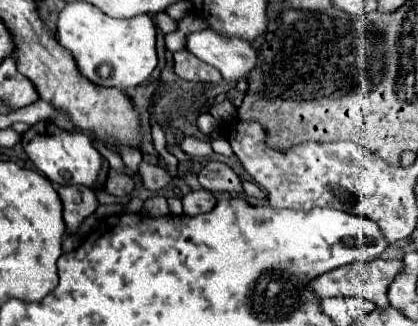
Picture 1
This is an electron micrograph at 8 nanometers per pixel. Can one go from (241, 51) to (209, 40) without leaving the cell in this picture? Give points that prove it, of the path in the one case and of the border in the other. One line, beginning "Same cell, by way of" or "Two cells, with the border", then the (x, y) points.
Same cell, by way of (225, 49)

